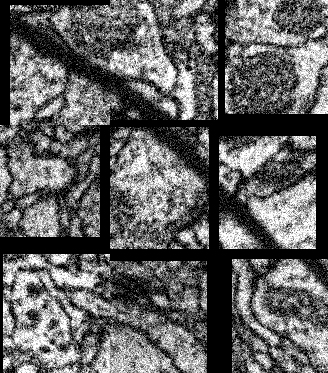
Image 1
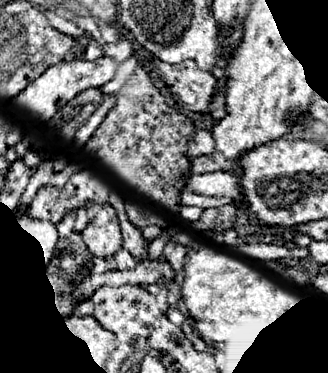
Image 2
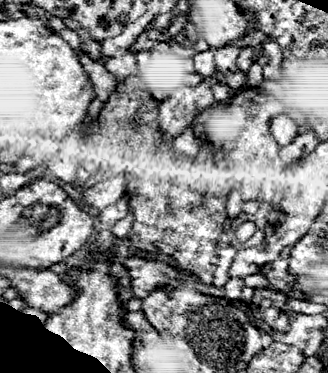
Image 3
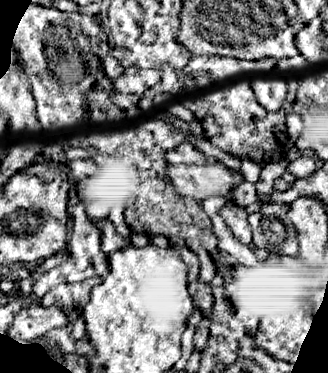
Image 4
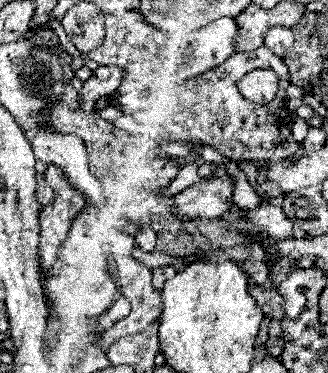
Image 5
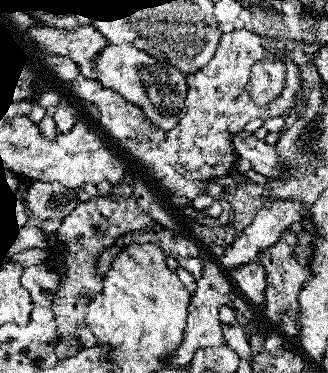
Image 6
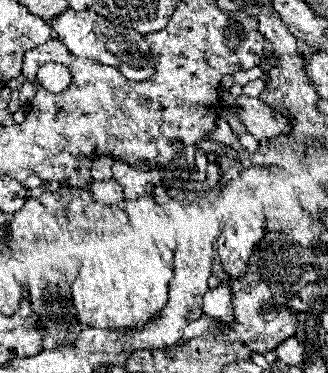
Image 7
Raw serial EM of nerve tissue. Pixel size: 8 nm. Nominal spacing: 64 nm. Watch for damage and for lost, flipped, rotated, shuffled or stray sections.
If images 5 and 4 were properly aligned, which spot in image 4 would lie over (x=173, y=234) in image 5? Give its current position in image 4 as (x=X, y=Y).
(x=142, y=202)

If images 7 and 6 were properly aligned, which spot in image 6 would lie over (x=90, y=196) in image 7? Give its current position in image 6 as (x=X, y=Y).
(x=138, y=199)

